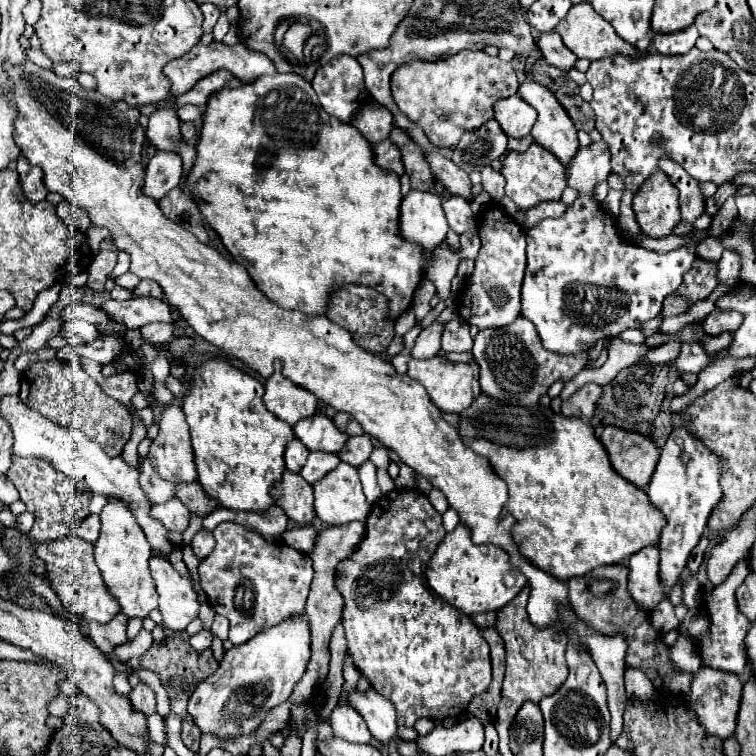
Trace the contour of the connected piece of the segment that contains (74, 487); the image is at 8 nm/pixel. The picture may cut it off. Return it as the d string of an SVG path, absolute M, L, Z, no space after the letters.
M14 455L12 467L6 475L18 489L20 499L26 503L26 509L36 517L36 523L30 529L30 539L54 541L60 537L68 537L74 533L74 527L80 525L80 521L90 513L88 511L90 493L80 489L80 485L68 479L64 473L56 471L48 461Z

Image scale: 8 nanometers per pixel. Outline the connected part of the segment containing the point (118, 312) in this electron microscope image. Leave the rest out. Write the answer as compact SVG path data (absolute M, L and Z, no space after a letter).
M132 297L128 301L108 299L102 305L118 323L124 323L128 329L140 329L154 321L172 321L172 307L164 299Z

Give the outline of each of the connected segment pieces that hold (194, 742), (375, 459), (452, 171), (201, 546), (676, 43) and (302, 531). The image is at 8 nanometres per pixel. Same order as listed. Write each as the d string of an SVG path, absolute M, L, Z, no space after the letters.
M190 717L188 721L182 721L182 741L186 743L188 749L198 751L198 745L200 745L200 731L198 731L198 727L192 723L192 717Z
M376 447L376 449L372 451L372 455L370 455L370 461L372 461L378 469L388 469L388 465L390 465L388 449L384 449L384 447Z
M426 149L426 153L428 153L430 167L436 173L436 179L442 181L444 187L452 195L462 195L466 199L472 199L472 183L470 183L470 177L460 167L456 167L450 159L442 157L440 153L428 151L428 149Z
M202 529L200 533L196 533L194 539L192 539L192 549L194 549L194 553L198 555L198 559L208 557L210 551L214 549L214 545L216 545L214 535L212 535L210 531L206 531L206 529Z
M690 25L684 31L654 35L652 45L654 45L654 49L658 53L664 53L664 55L684 55L684 53L688 53L696 45L698 37L700 35L698 35L696 27Z
M294 527L292 531L284 531L282 533L282 539L286 545L298 549L298 551L304 551L304 553L312 553L314 547L316 547L316 529L314 527Z

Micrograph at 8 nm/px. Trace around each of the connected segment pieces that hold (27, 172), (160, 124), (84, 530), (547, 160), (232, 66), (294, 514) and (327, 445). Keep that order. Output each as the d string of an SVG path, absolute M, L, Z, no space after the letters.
M20 157L16 171L20 175L20 185L22 185L26 199L30 199L32 203L44 201L48 195L48 189L44 187L44 173L40 171L40 167L32 167L32 163L28 163L28 159Z
M176 105L156 109L150 115L146 137L158 149L176 151L184 161L184 177L188 177L188 171L192 169L192 163L196 159L196 145L190 145L182 139L182 133L180 133L180 123L182 121L176 115L176 111L178 111Z
M90 514L88 515L88 519L82 521L80 527L76 527L76 535L82 537L82 539L86 539L86 541L90 541L90 543L94 543L99 537L100 529L101 523L99 515Z
M532 143L524 153L508 153L500 173L506 177L506 195L518 205L518 209L530 209L544 201L556 201L562 197L566 187L564 165L538 143Z
M210 43L208 47L204 45L194 45L190 53L186 53L180 59L170 61L164 67L164 73L168 75L170 83L172 83L172 95L182 95L186 91L190 91L190 87L194 87L200 79L204 79L206 75L220 71L220 69L228 69L234 77L238 77L242 83L252 83L256 77L262 75L274 75L276 73L276 65L272 63L272 59L268 59L268 55L260 53L260 51L252 51L248 47L244 47L242 43L236 43L234 47L224 45L224 43Z
M284 471L282 483L278 483L274 489L274 497L286 515L300 525L308 525L316 517L312 485L298 473Z
M322 413L302 419L294 427L296 437L310 449L310 451L328 451L336 453L348 441L348 435L342 433L334 421Z

